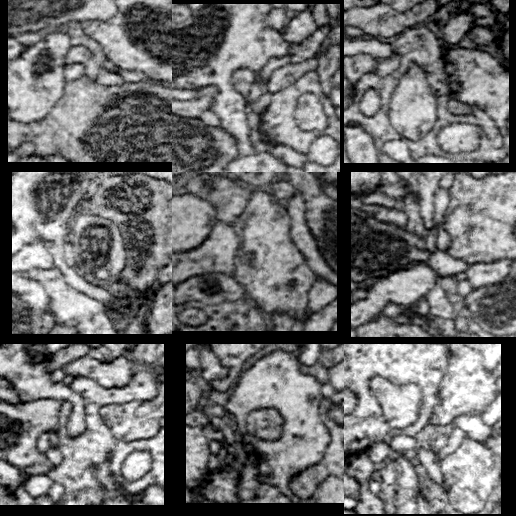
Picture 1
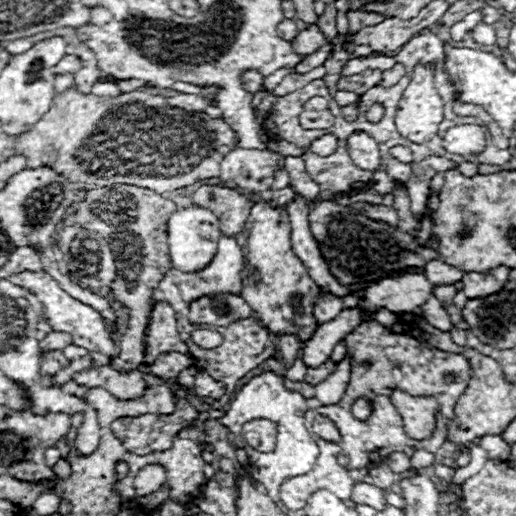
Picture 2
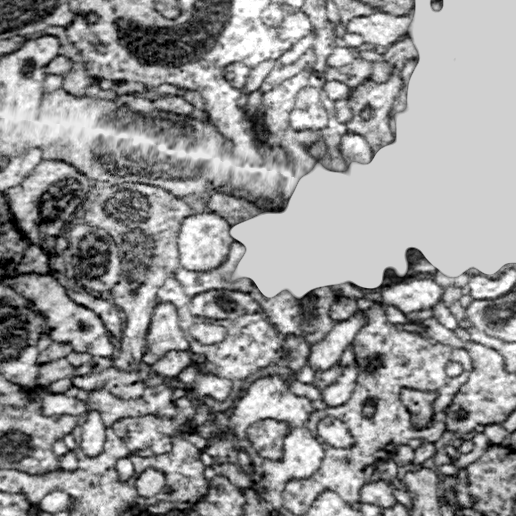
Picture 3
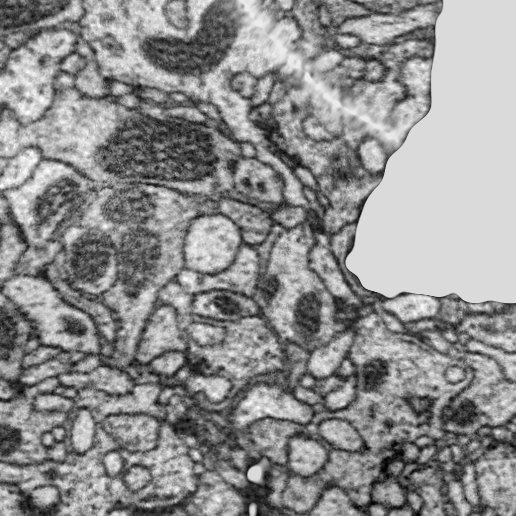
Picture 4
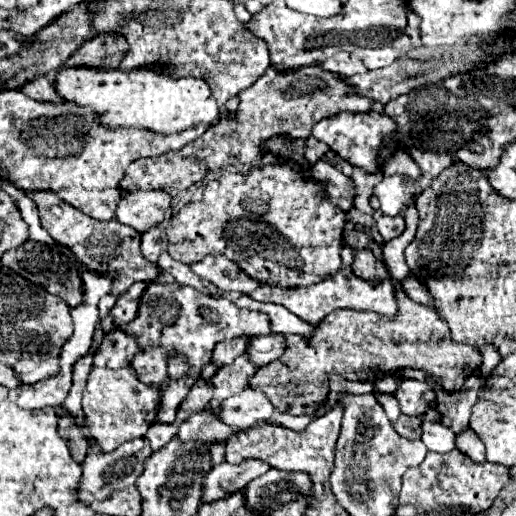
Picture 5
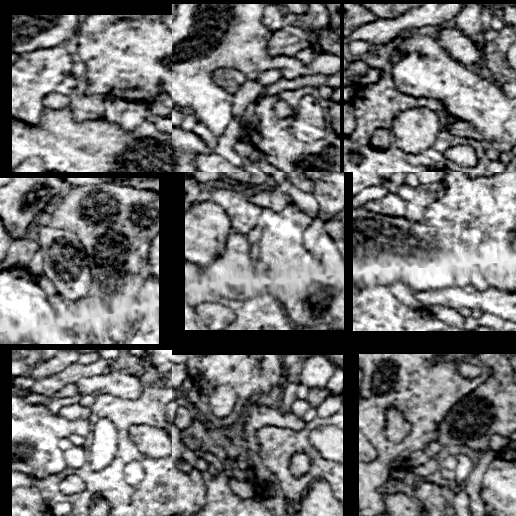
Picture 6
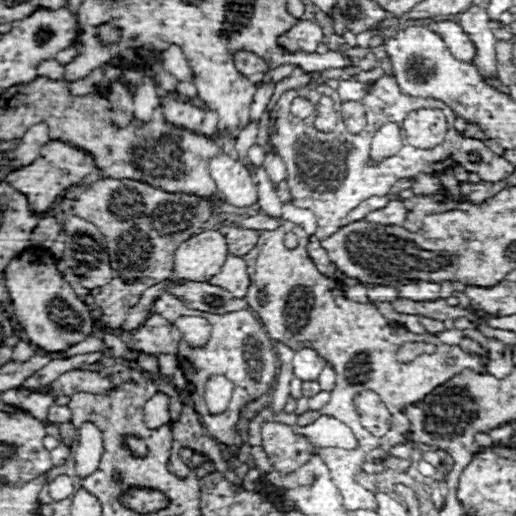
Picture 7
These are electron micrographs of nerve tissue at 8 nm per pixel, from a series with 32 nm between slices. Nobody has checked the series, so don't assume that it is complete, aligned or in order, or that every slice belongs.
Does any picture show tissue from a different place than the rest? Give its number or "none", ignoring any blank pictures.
5

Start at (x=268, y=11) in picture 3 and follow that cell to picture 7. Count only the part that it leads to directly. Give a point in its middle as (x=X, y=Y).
(x=296, y=7)

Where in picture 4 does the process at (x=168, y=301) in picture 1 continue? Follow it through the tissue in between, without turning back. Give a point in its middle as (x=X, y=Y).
(x=162, y=337)

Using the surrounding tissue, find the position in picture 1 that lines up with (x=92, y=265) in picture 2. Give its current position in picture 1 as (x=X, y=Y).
(x=101, y=255)

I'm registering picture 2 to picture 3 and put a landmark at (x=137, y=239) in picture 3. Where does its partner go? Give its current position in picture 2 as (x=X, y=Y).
(x=127, y=238)

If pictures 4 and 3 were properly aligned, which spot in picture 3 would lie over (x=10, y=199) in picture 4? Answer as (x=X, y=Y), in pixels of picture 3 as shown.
(x=15, y=196)

